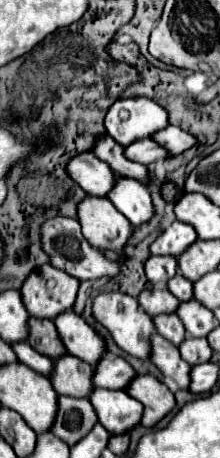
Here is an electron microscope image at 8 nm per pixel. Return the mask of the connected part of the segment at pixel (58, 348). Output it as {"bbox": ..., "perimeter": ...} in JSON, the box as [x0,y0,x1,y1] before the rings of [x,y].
{"bbox":[28,317,66,359],"perimeter":[[[30,317],[30,337],[28,343],[42,355],[48,355],[50,359],[60,359],[66,355],[64,343],[60,341],[60,335],[56,331],[56,325],[52,321],[36,321]]]}

